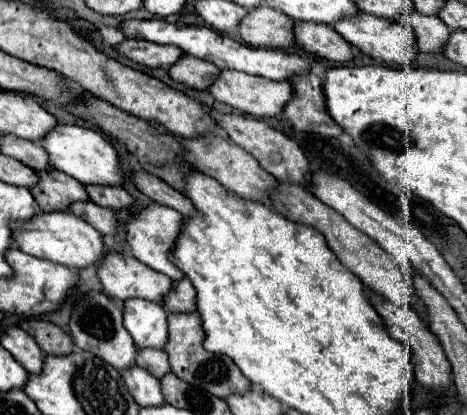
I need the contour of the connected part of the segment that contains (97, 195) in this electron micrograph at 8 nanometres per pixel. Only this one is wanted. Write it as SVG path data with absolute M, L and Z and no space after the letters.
M85 186L89 198L103 206L103 208L111 208L111 210L129 210L133 206L133 198L125 192L125 188L121 186Z

